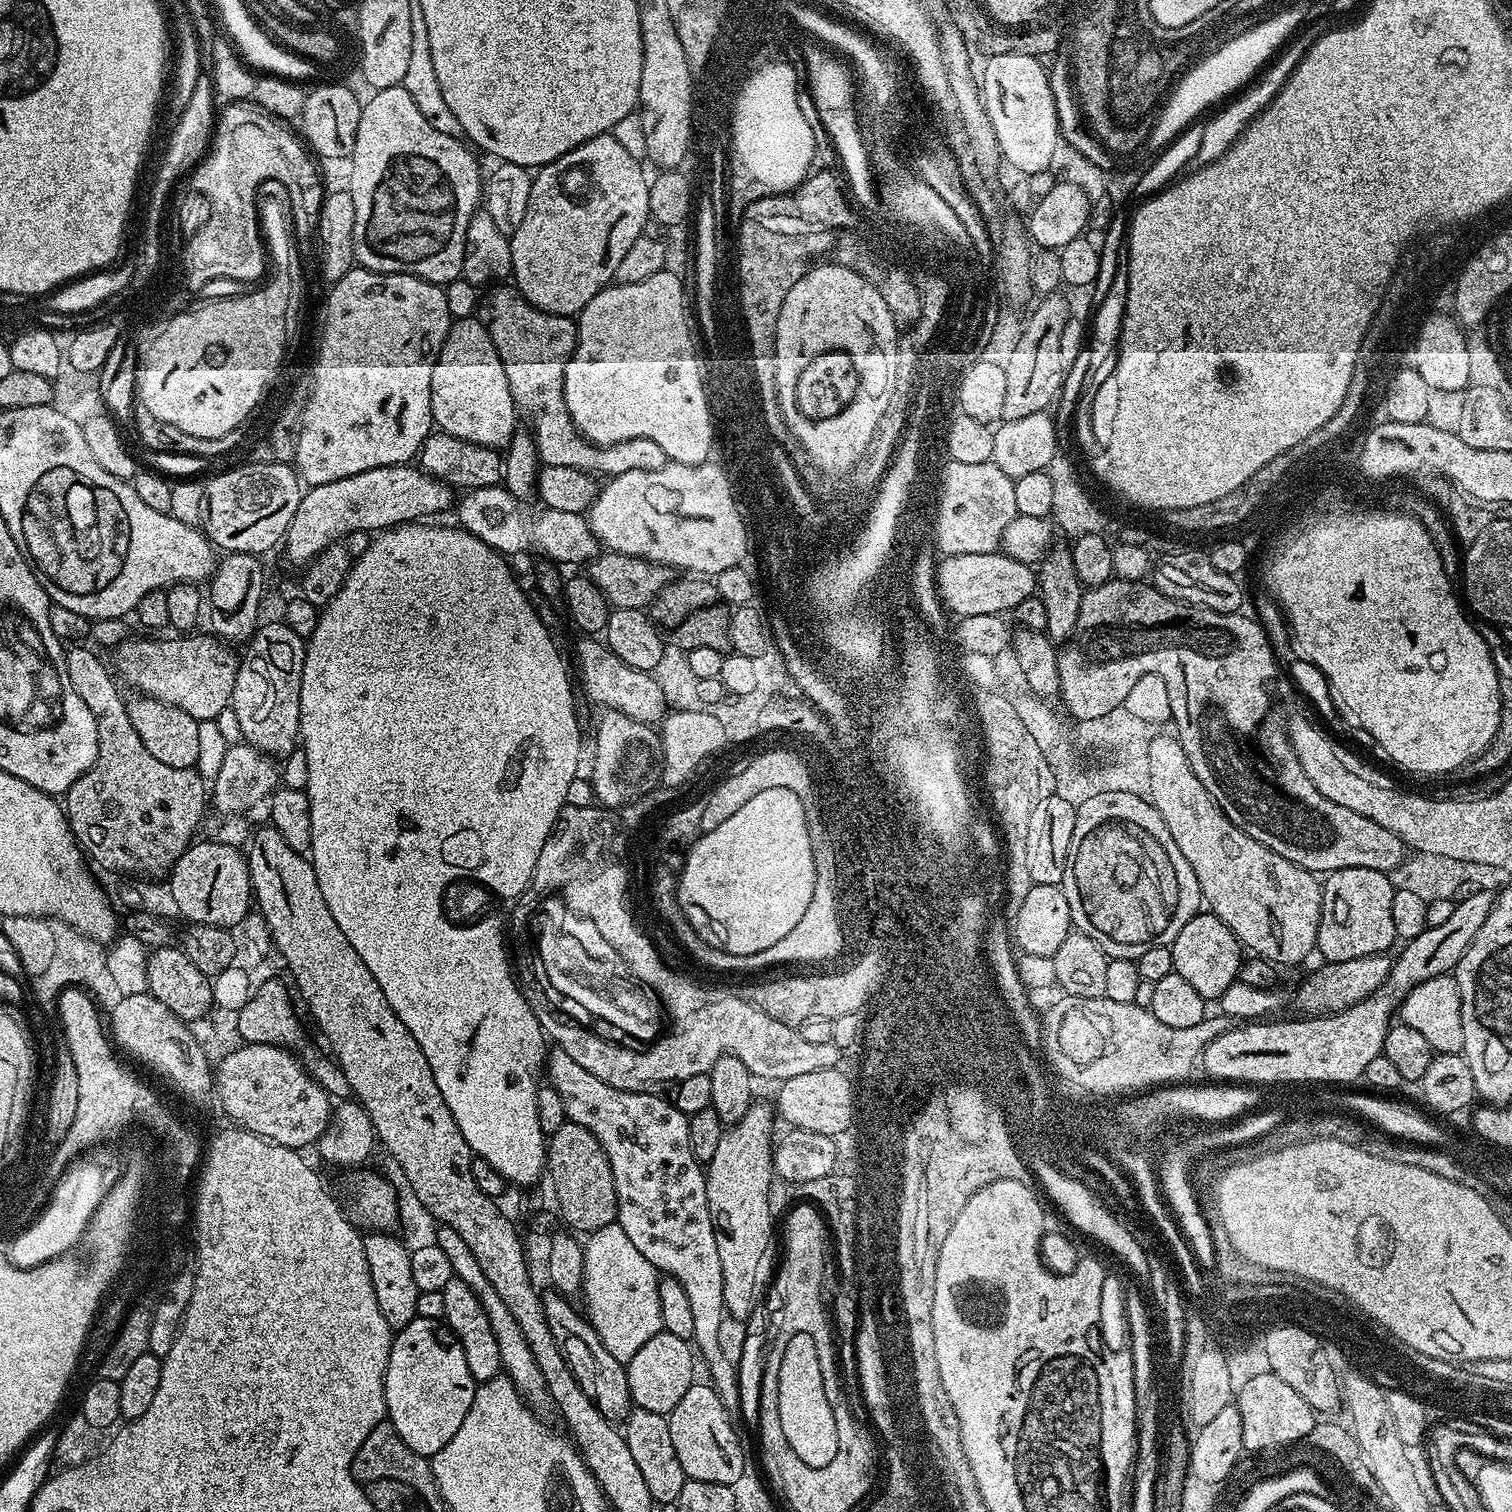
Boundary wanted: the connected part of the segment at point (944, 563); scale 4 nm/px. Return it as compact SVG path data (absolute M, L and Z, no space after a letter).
M997 550L986 554L958 554L944 556L939 561L936 570L936 589L943 601L943 606L949 613L957 612L957 617L968 615L1008 614L1018 606L1023 599L1030 598L1038 588L1038 576L1029 565L1018 562Z

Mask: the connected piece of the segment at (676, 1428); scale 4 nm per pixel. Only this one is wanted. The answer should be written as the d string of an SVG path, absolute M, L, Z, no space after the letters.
M694 1382L667 1418L670 1442L674 1442L674 1454L678 1454L678 1462L688 1480L731 1486L745 1473L744 1448L732 1425L733 1413L729 1412L711 1383Z

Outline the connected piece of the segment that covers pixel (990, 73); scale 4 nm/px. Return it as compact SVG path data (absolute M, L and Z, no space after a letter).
M1013 50L1006 55L987 57L984 64L984 70L980 72L981 94L998 140L1003 161L1022 172L1021 175L1024 176L1049 169L1053 149L1060 139L1060 133L1055 100L1051 92L1052 86L1045 65L1043 68L1039 57L1023 54L1019 50Z

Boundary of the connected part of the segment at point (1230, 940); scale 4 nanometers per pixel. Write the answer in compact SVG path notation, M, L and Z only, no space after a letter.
M1204 910L1190 918L1170 947L1174 954L1174 970L1186 978L1186 982L1190 982L1190 986L1194 986L1194 990L1198 990L1206 1002L1219 1001L1230 985L1237 983L1242 963L1242 945L1230 926L1212 915L1211 911Z

